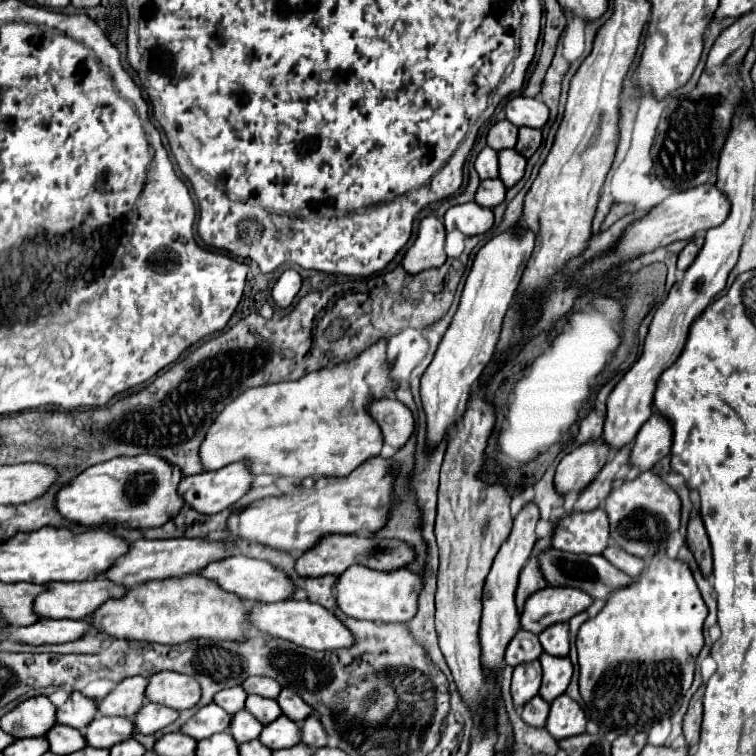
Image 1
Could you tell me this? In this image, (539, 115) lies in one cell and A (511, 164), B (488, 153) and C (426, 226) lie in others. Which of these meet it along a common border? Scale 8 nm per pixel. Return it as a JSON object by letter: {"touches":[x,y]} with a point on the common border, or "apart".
{"A":"apart","B":"apart","C":"apart"}

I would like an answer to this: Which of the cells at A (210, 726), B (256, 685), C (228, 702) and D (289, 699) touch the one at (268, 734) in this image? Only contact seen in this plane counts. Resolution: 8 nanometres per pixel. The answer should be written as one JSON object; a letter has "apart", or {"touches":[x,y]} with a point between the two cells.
{"A":"apart","B":"apart","C":"apart","D":{"touches":[291,719]}}

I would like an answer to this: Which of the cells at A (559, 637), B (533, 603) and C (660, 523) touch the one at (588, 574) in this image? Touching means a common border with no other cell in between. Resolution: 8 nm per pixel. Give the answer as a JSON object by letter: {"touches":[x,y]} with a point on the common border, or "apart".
{"A":"apart","B":{"touches":[573,587]},"C":{"touches":[617,567]}}

